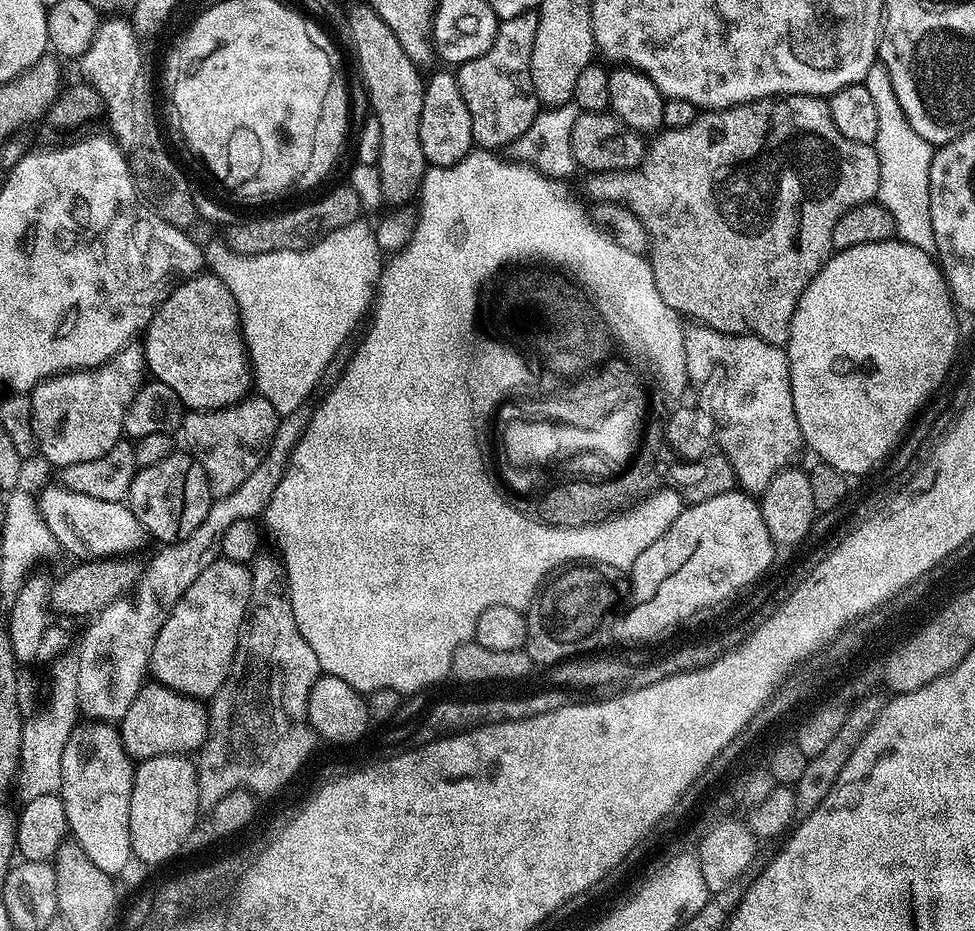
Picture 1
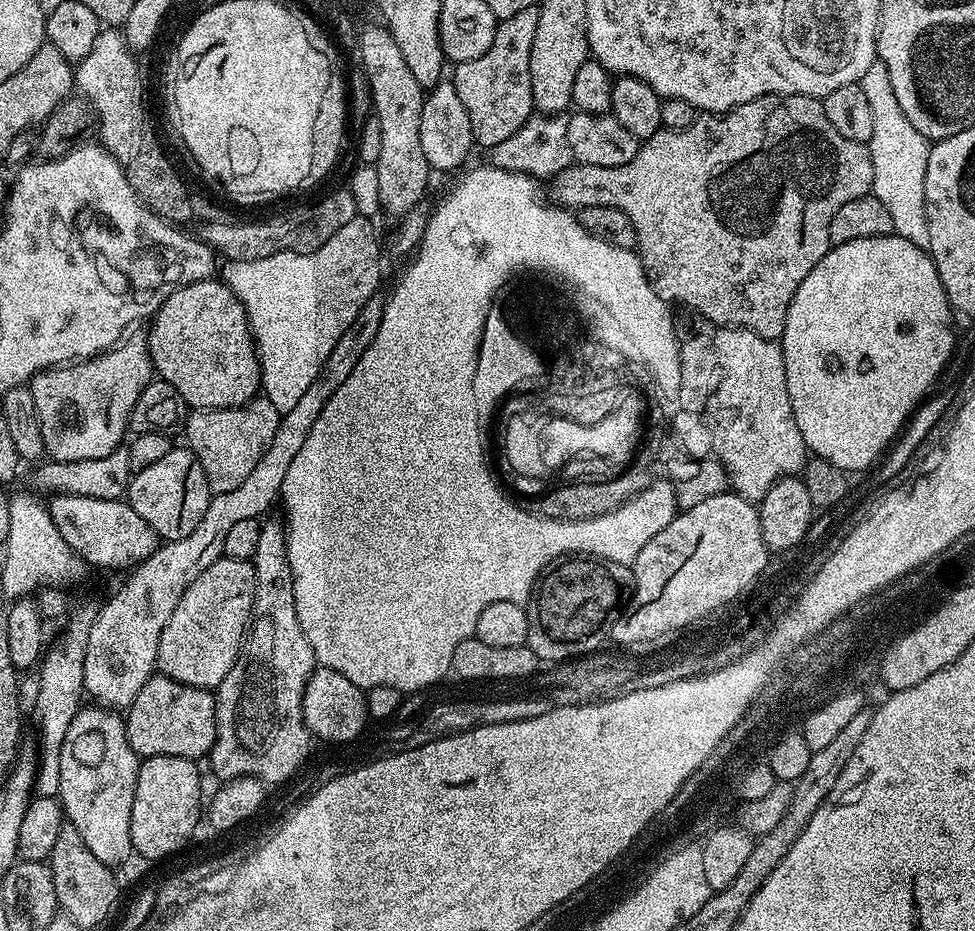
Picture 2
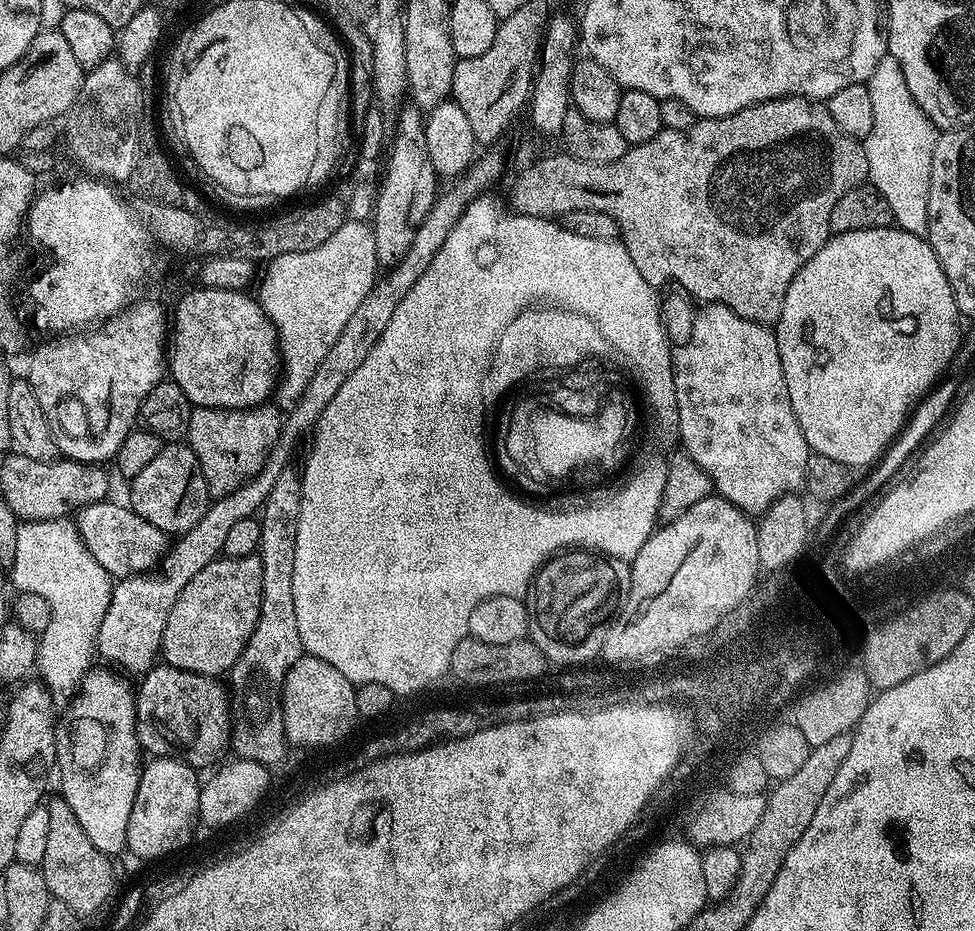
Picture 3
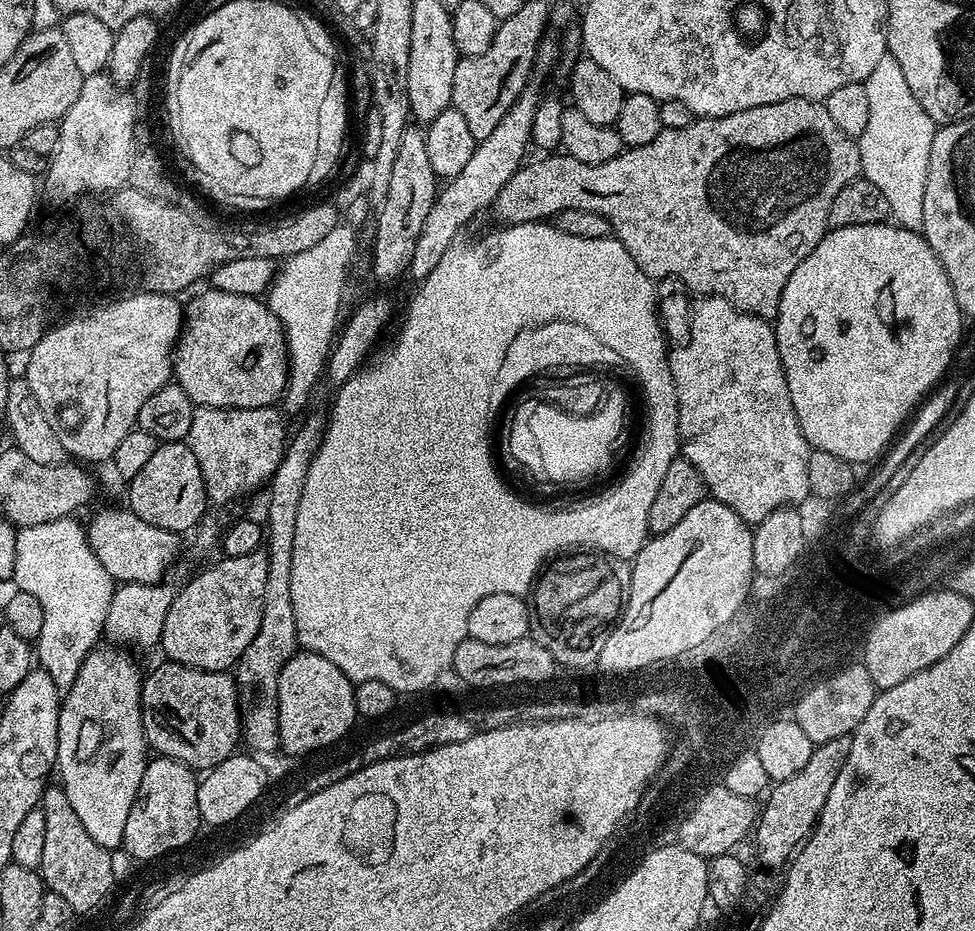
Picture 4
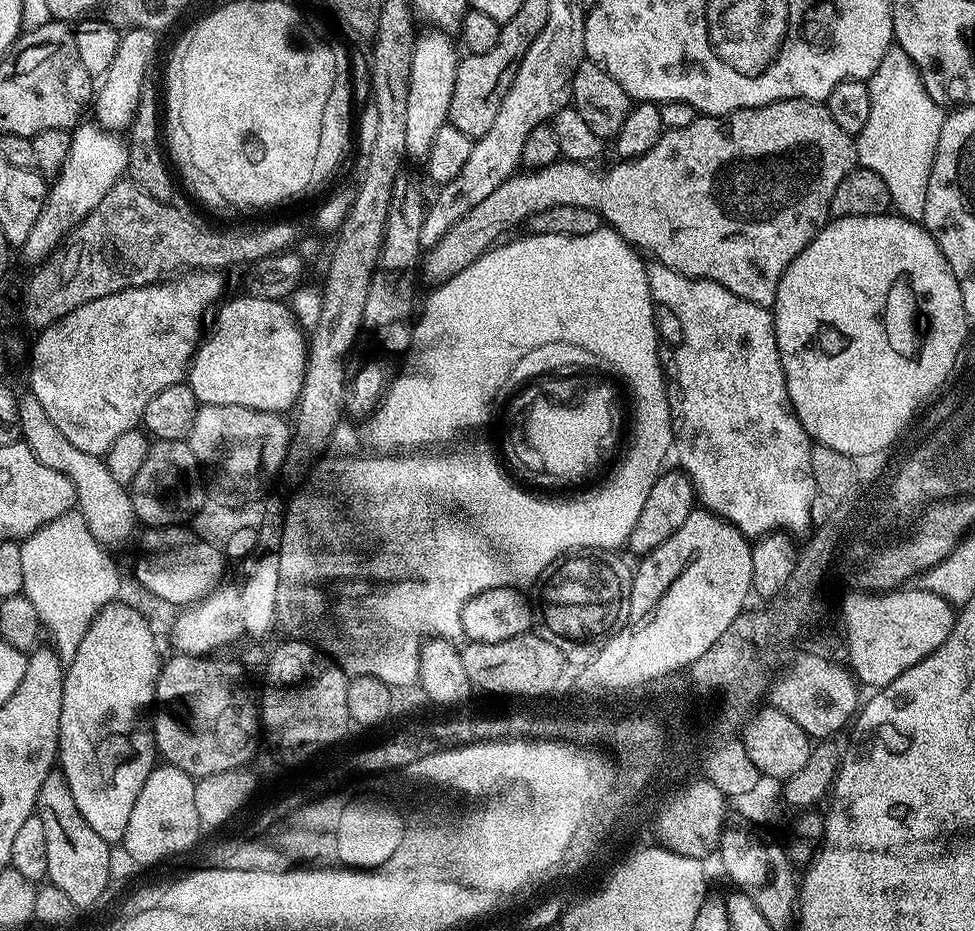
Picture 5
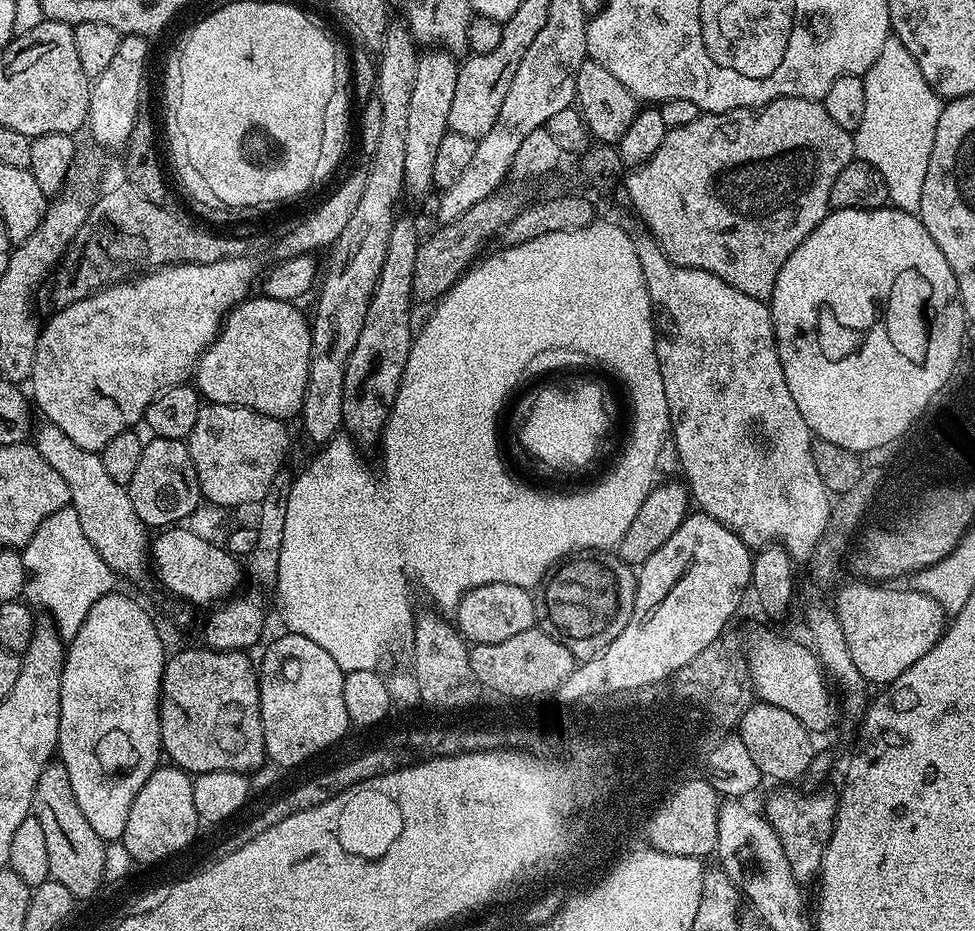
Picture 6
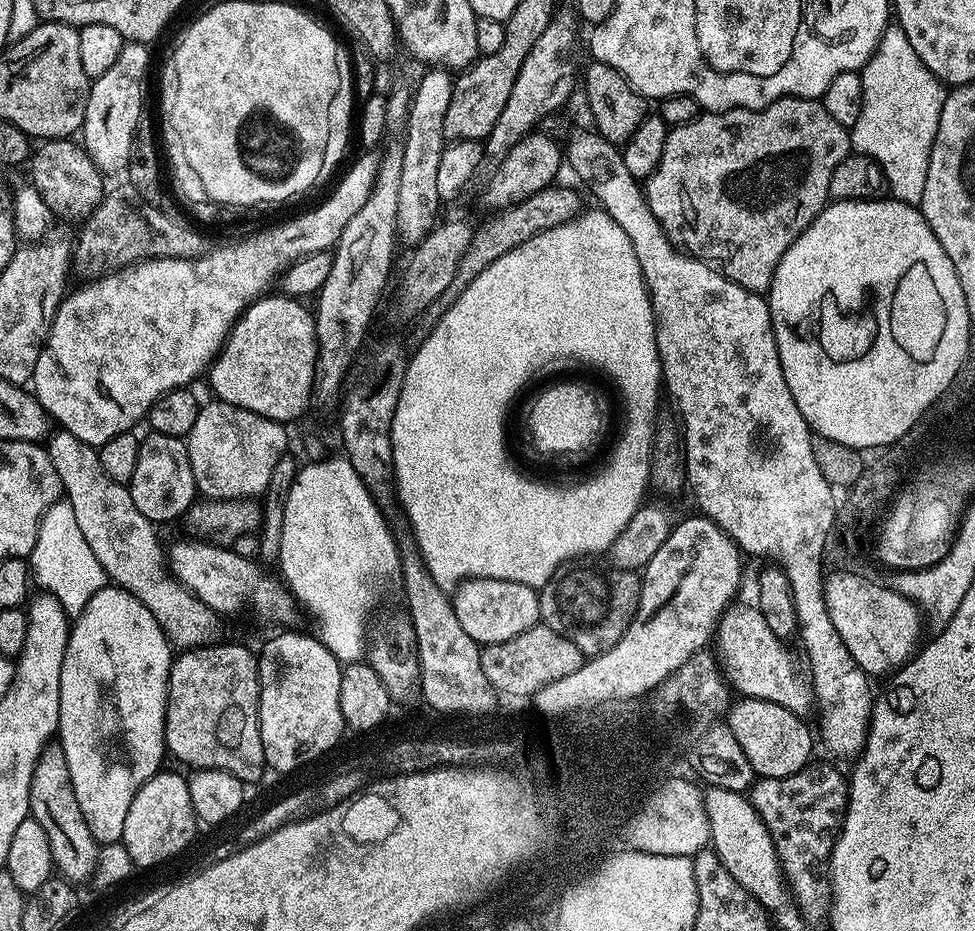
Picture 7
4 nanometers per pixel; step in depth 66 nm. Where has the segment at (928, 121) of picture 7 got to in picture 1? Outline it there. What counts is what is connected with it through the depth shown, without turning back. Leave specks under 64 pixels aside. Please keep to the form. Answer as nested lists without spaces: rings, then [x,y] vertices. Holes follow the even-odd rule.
[[[879,62],[872,64],[862,81],[870,90],[870,99],[878,114],[878,138],[875,142],[878,154],[878,174],[880,175],[880,195],[878,202],[894,218],[896,236],[918,250],[935,253],[934,226],[930,226],[930,162],[934,146],[910,126],[910,118],[902,114],[898,98],[890,82],[886,66]]]

